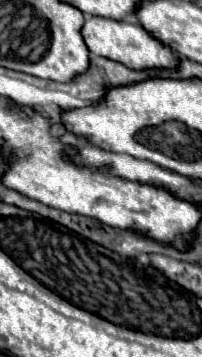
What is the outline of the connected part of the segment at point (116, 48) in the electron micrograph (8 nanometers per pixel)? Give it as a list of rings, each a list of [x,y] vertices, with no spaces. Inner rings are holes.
[[[86,16],[86,24],[82,28],[86,46],[92,54],[110,58],[114,62],[120,62],[132,70],[148,70],[148,68],[176,68],[180,64],[180,58],[164,46],[158,38],[154,38],[148,30],[144,30],[138,22],[118,22],[102,16]]]

